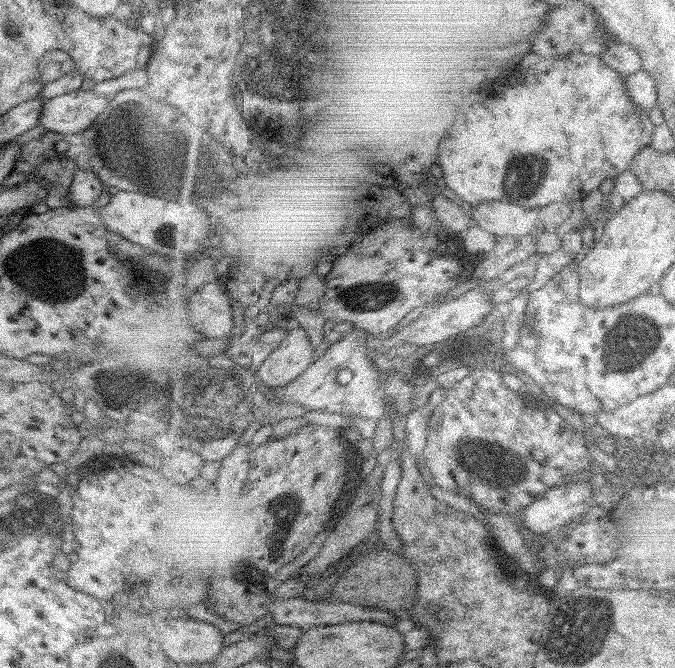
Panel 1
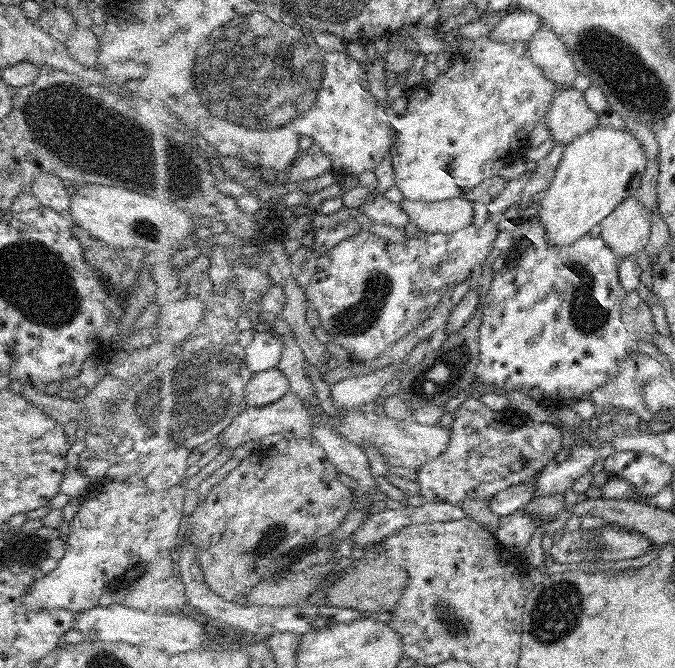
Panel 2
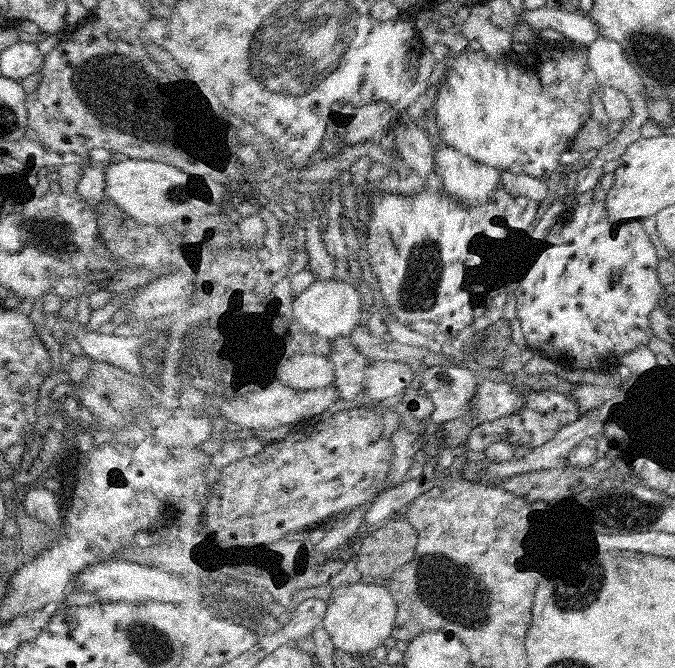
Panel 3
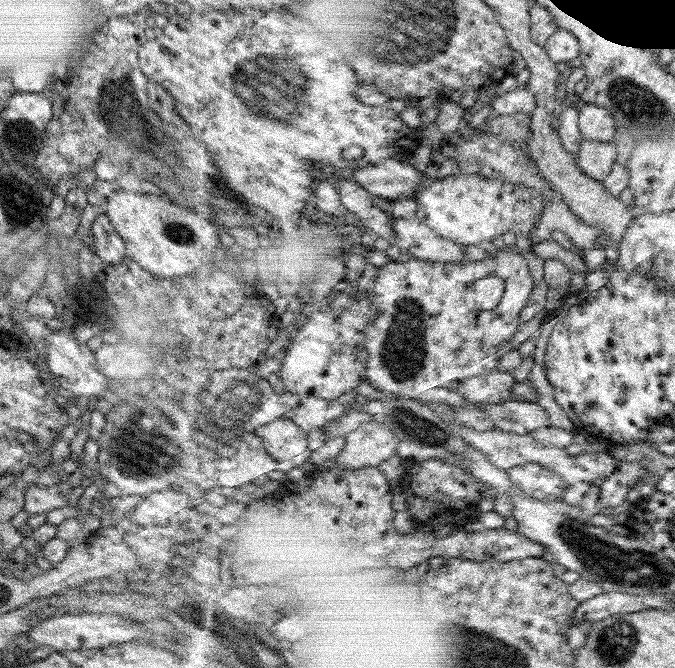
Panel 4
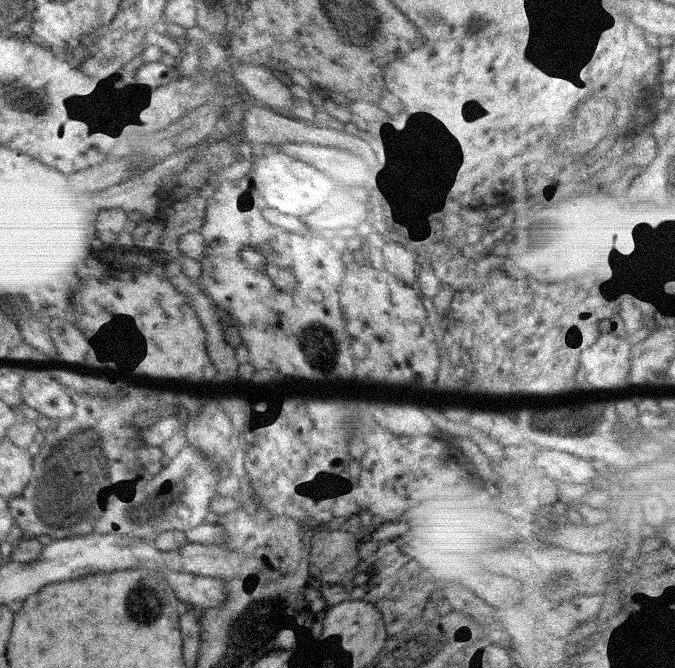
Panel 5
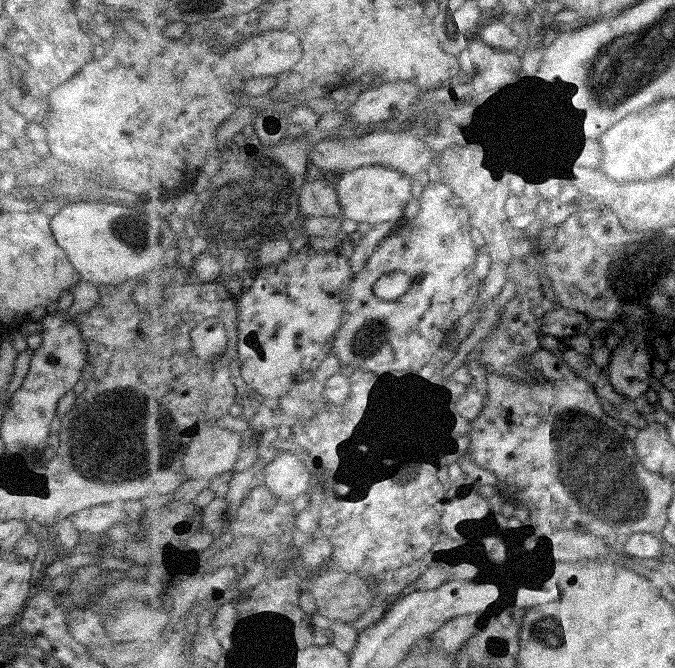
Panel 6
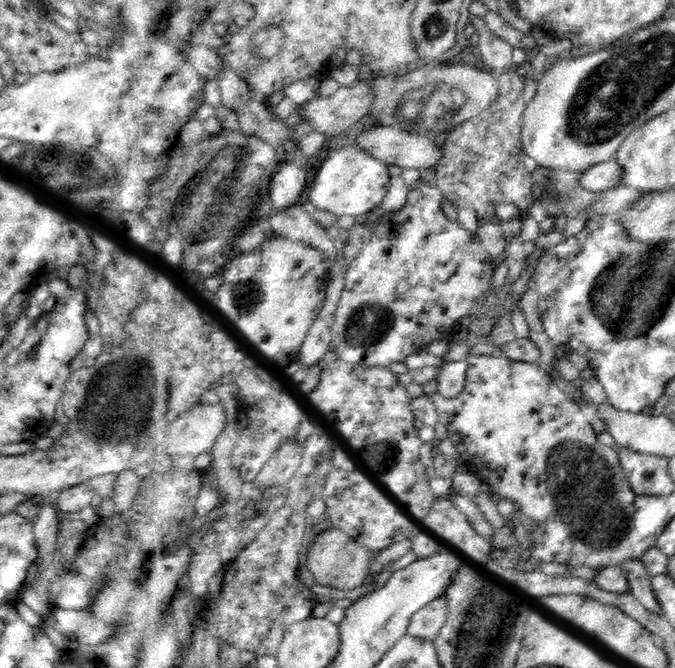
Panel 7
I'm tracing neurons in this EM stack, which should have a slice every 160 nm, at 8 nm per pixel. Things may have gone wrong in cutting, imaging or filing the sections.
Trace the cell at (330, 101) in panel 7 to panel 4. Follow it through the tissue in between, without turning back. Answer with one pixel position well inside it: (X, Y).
(523, 101)

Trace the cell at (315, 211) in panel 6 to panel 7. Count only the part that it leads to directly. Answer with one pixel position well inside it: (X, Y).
(289, 183)

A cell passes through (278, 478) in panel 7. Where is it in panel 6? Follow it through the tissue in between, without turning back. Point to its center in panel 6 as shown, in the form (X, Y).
(287, 477)

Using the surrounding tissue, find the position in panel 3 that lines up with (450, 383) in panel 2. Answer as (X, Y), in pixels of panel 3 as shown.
(499, 348)

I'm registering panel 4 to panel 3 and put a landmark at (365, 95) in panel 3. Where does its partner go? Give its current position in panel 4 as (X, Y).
(368, 164)

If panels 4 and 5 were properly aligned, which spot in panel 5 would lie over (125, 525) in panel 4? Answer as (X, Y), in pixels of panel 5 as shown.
(582, 479)

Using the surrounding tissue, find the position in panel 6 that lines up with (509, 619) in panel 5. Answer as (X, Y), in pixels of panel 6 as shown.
(172, 665)

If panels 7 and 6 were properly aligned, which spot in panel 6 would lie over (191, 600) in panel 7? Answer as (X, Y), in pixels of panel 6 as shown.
(188, 628)

